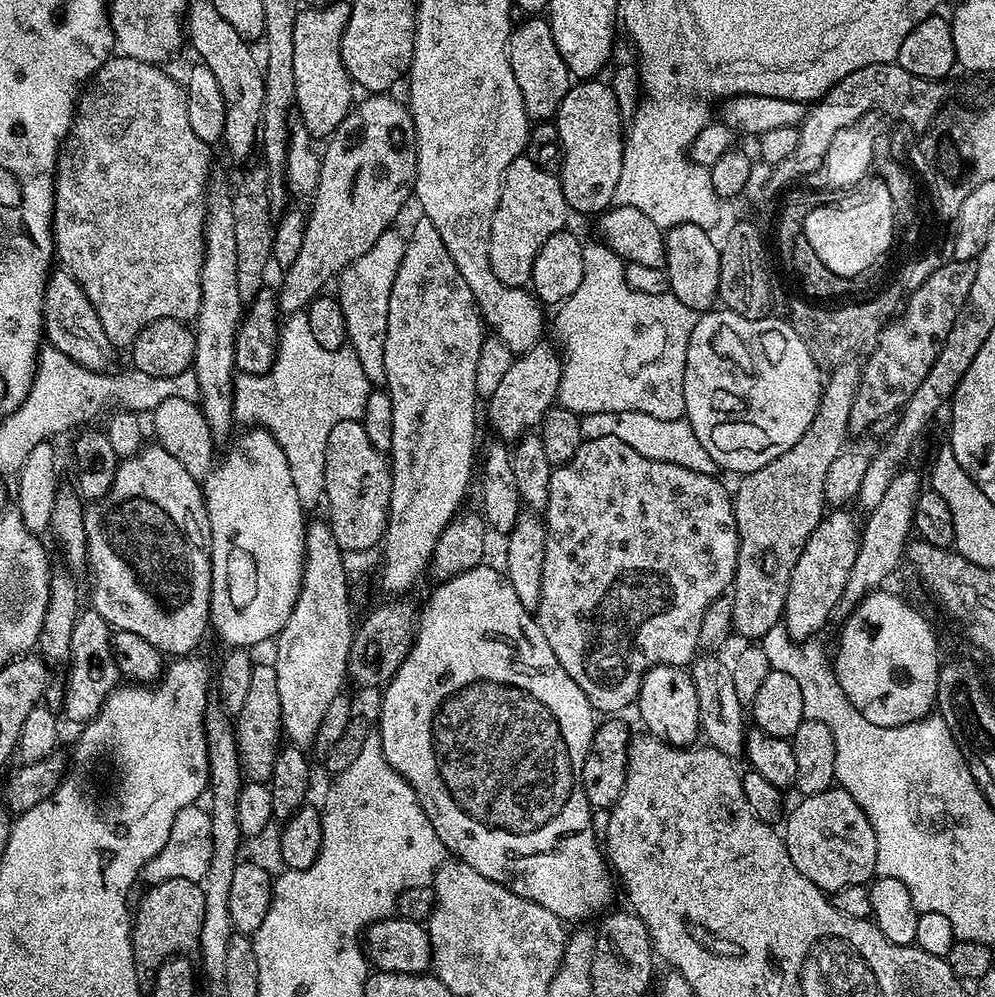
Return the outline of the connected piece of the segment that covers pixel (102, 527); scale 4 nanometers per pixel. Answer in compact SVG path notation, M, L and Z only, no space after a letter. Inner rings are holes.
M148 442L141 447L139 452L132 456L125 456L119 461L117 472L114 474L113 485L109 492L91 501L84 510L84 525L86 526L86 546L88 547L87 571L92 572L92 604L91 611L102 614L106 622L113 629L120 632L129 632L138 638L146 638L150 646L154 646L161 654L168 658L184 658L192 652L204 640L204 635L210 632L210 594L212 593L212 526L208 523L208 511L204 505L204 489L201 481L170 454L160 444Z

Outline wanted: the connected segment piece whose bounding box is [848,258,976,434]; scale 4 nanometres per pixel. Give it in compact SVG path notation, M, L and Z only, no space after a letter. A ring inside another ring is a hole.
M948 258L922 286L907 293L904 313L893 324L883 325L875 341L876 349L868 361L863 361L858 394L854 394L854 406L850 409L849 433L867 433L878 418L903 408L914 390L922 386L922 378L930 374L930 366L934 366L946 342L946 334L950 334L950 326L954 326L954 318L958 318L958 310L962 310L962 302L966 302L966 294L970 294L975 273L973 261Z

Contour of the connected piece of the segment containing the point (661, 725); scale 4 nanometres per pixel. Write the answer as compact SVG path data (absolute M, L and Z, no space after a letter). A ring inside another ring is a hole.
M655 664L649 668L640 680L640 694L635 707L640 708L640 720L648 727L645 729L657 740L673 744L675 748L686 748L697 743L701 735L698 697L687 667Z

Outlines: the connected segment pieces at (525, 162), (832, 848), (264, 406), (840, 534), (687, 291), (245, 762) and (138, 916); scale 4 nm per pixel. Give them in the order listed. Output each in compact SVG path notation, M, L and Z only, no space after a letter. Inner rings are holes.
M526 154L514 158L504 175L498 210L494 210L494 222L490 226L488 253L494 278L507 288L525 287L532 279L534 258L538 258L542 242L546 242L550 234L565 231L568 216L570 209L562 194L559 175L534 166Z
M839 786L827 788L822 794L805 796L799 802L793 812L791 809L787 813L782 828L790 862L794 862L814 886L828 894L835 894L846 886L867 885L876 876L878 842L874 838L874 826L870 826L862 806Z
M307 311L293 312L283 321L280 347L276 349L276 360L266 374L239 373L232 381L232 415L244 426L259 426L269 432L282 446L282 454L290 466L290 478L294 478L294 490L298 490L301 501L311 506L325 499L324 471L326 470L326 442L330 430L343 420L364 419L364 407L370 391L366 370L353 354L351 347L326 350L314 342L310 334Z
M832 510L821 518L806 546L802 546L802 554L798 554L798 562L794 562L794 574L790 574L782 621L792 640L813 639L820 634L816 632L827 626L828 619L833 619L842 590L846 590L846 578L850 578L850 566L854 566L858 554L860 534L858 520L856 524L848 510Z
M679 224L668 228L664 237L666 262L663 269L668 273L668 292L678 298L682 306L690 306L690 310L698 314L709 311L717 303L720 294L720 244L712 241L712 234L702 226Z
M253 663L246 703L234 718L240 771L244 773L245 781L253 784L268 784L271 781L274 774L274 758L282 747L281 722L282 706L278 698L278 674L275 663Z
M172 878L161 884L151 885L148 893L140 900L140 905L135 905L134 919L132 922L132 949L134 950L134 962L141 973L154 973L161 967L167 957L177 954L191 953L200 942L200 931L202 930L202 918L204 917L204 906L202 896L191 883L184 878Z

